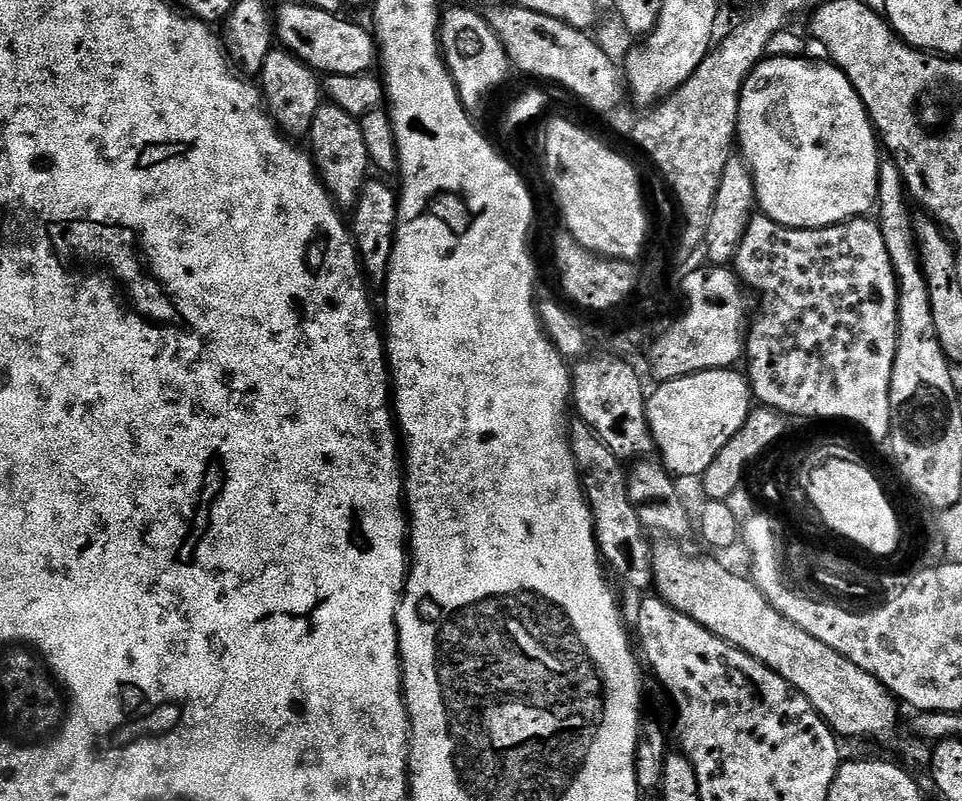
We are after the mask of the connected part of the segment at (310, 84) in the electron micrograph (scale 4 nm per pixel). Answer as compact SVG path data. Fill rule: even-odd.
M276 46L266 54L266 62L262 62L258 87L264 97L264 107L276 127L289 138L307 137L314 122L314 114L318 114L322 103L322 80L314 69L287 48Z

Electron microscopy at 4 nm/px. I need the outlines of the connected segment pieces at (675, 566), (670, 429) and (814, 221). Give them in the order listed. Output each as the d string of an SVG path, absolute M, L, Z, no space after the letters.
M660 542L652 549L652 570L654 579L654 592L660 599L665 600L674 610L694 618L706 630L710 630L718 638L730 642L738 650L750 654L758 662L762 662L770 670L774 670L792 688L796 688L814 706L814 710L831 727L837 737L844 736L873 736L880 740L888 736L896 728L896 707L898 701L891 690L882 681L855 665L850 658L844 657L838 650L831 649L824 642L820 642L813 635L795 625L790 618L784 617L763 596L751 579L743 580L735 576L728 568L723 568L716 560L703 560L700 556L691 556L683 552L676 542Z
M711 368L705 372L698 374L690 374L682 378L674 378L666 380L655 385L656 389L651 389L650 395L647 397L646 403L648 406L648 425L652 431L652 443L655 451L658 453L659 459L662 461L665 468L672 473L673 477L682 475L696 475L703 477L704 471L710 466L710 462L714 462L714 458L718 458L718 450L722 450L722 446L726 446L726 442L730 442L730 438L734 438L734 434L738 434L738 430L742 430L742 426L746 422L746 418L750 415L754 407L754 397L752 387L748 384L747 375L743 371L733 370L732 368Z
M768 56L761 60L760 63L755 64L742 86L738 118L736 119L738 148L748 164L748 169L752 172L752 181L756 187L756 202L759 211L763 215L770 217L776 224L781 224L787 228L829 228L835 224L844 224L847 220L867 217L871 213L868 211L871 208L873 211L876 204L878 174L882 163L881 149L878 147L878 133L872 127L872 120L868 116L868 111L864 109L863 102L860 101L860 95L856 93L854 86L846 78L844 71L831 62L819 64L816 60L808 59L799 56L794 58Z

